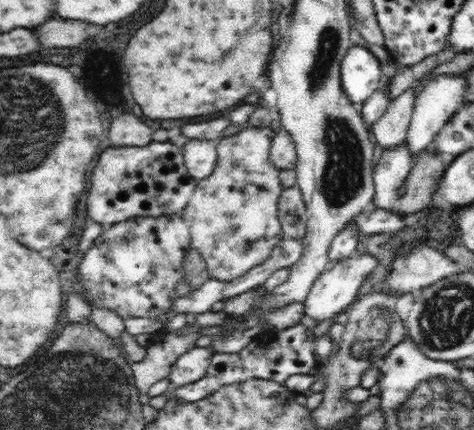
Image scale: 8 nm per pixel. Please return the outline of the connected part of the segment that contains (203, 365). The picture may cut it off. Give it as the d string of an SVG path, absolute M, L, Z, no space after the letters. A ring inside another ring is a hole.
M196 347L176 359L176 364L170 372L171 386L173 388L200 380L209 373L211 366L211 352L208 348Z

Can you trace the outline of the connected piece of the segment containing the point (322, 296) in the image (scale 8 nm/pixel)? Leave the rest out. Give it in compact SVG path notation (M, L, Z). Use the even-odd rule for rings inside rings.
M356 252L344 260L338 260L314 281L304 302L306 316L312 316L314 320L326 320L347 311L351 304L357 300L360 286L374 272L378 264L378 259L368 252Z

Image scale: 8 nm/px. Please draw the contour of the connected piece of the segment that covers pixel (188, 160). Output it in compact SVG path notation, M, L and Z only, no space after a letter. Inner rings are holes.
M189 139L181 146L188 172L200 180L212 174L217 161L217 141Z

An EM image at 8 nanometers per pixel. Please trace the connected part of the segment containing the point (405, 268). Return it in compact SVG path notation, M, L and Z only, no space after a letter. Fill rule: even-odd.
M420 244L410 254L398 256L394 260L387 278L393 290L407 293L418 288L426 288L450 274L456 274L450 258L446 258L434 248Z

